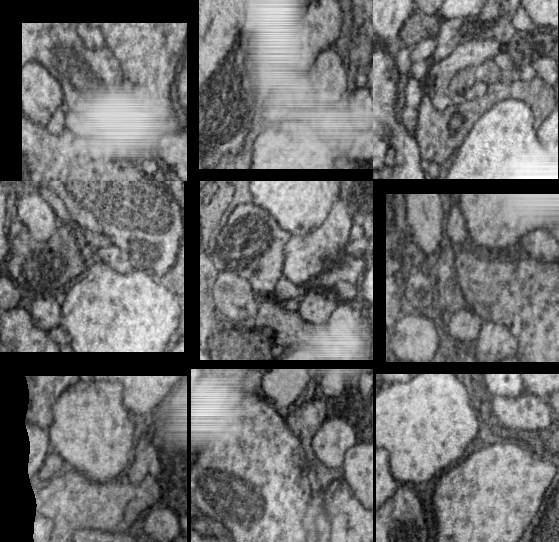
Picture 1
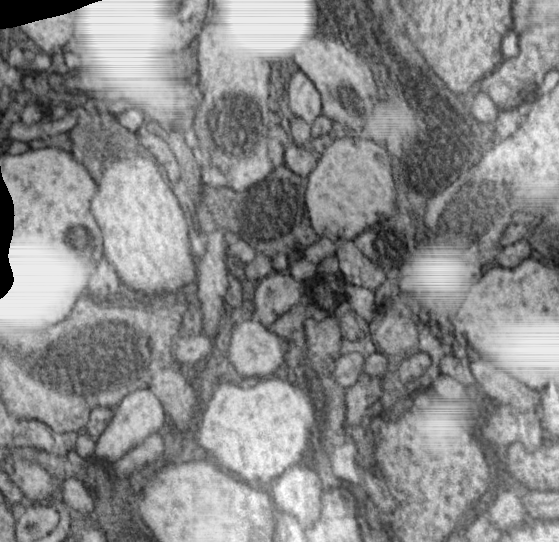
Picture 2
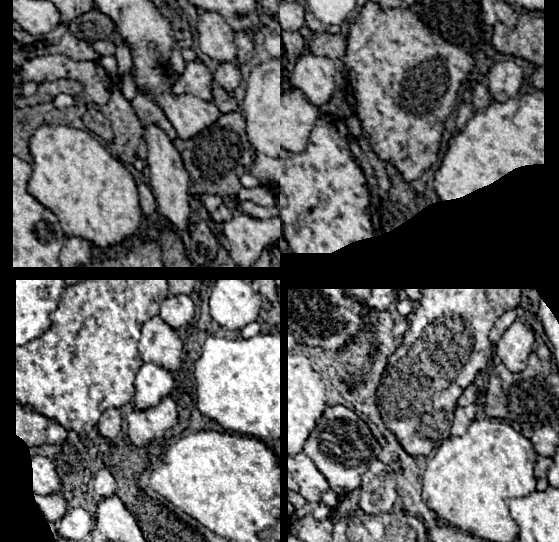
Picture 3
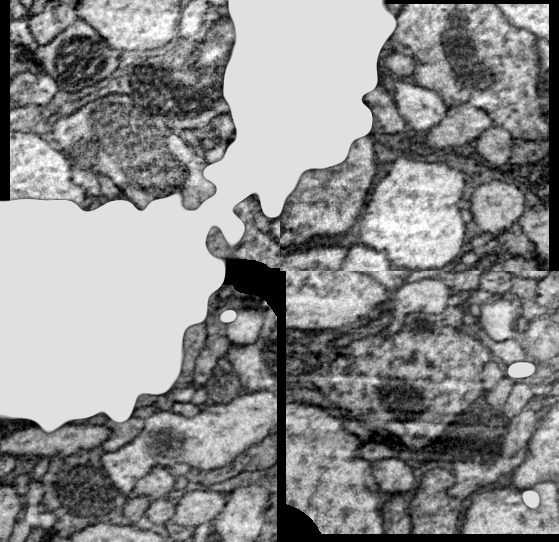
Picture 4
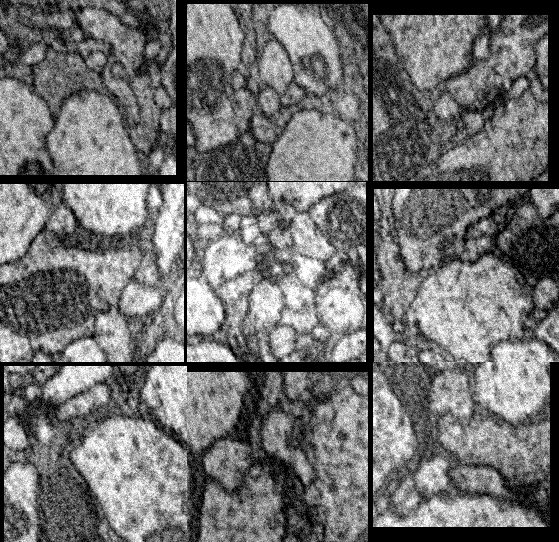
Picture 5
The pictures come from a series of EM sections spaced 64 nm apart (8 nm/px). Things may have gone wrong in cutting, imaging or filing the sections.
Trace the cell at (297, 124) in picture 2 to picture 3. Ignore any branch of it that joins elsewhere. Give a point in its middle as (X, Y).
(228, 75)

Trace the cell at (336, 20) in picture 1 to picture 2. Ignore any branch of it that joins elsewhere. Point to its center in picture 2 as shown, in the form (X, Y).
(346, 81)

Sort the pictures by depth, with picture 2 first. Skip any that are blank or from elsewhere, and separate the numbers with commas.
2, 5, 4, 3, 1

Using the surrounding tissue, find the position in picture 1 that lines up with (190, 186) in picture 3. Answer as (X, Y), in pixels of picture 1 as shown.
(409, 229)

